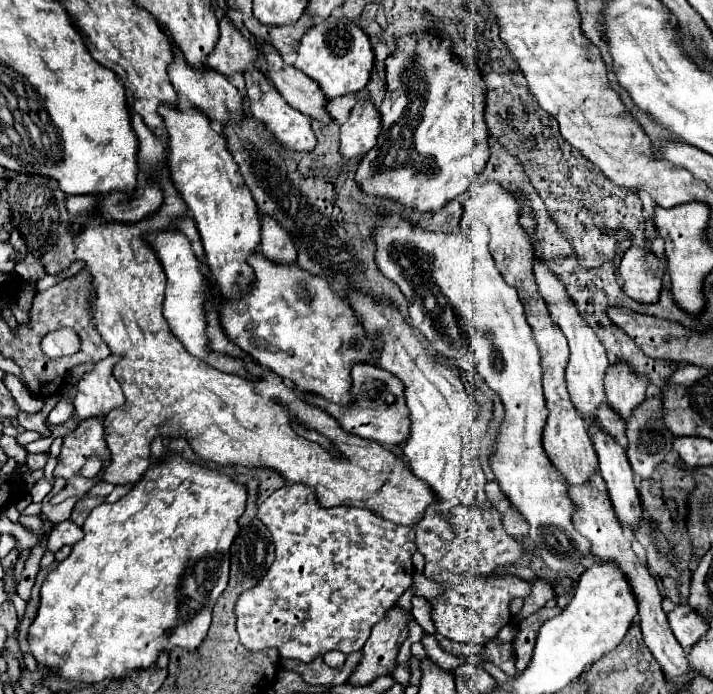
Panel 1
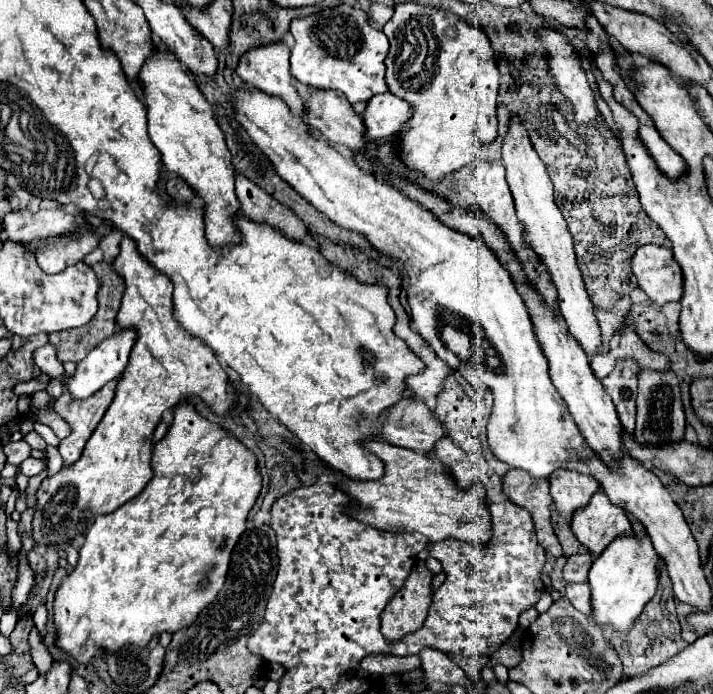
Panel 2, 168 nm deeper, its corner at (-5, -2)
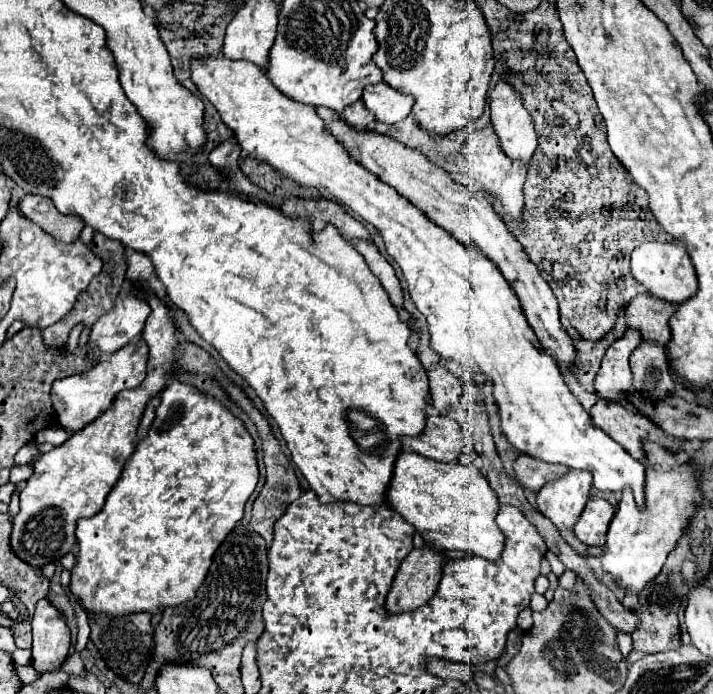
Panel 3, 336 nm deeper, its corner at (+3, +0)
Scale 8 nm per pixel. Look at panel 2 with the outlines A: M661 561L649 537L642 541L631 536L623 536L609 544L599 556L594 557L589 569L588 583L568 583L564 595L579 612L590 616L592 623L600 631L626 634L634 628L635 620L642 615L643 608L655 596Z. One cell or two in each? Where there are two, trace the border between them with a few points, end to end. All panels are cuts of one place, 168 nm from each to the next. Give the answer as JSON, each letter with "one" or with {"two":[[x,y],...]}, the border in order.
{"A":{"two":[[588,582],[590,590],[590,615]]}}

